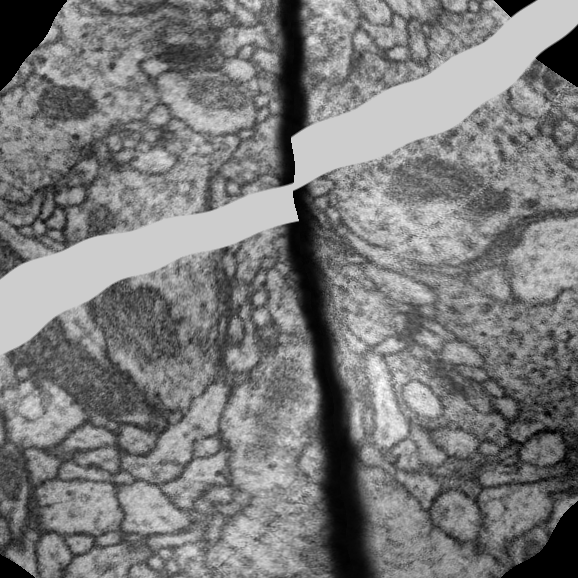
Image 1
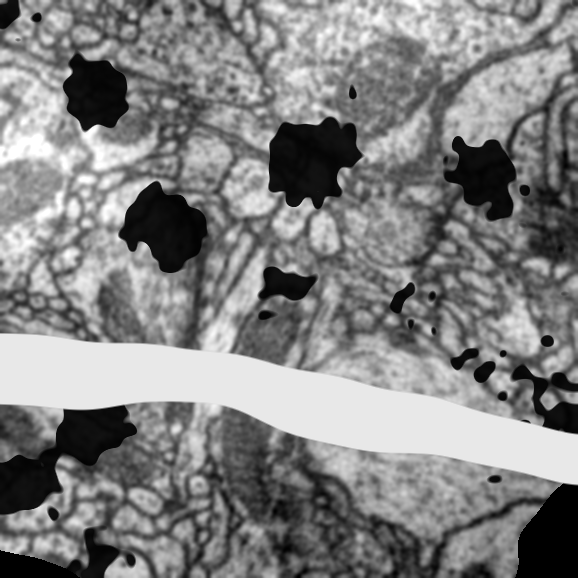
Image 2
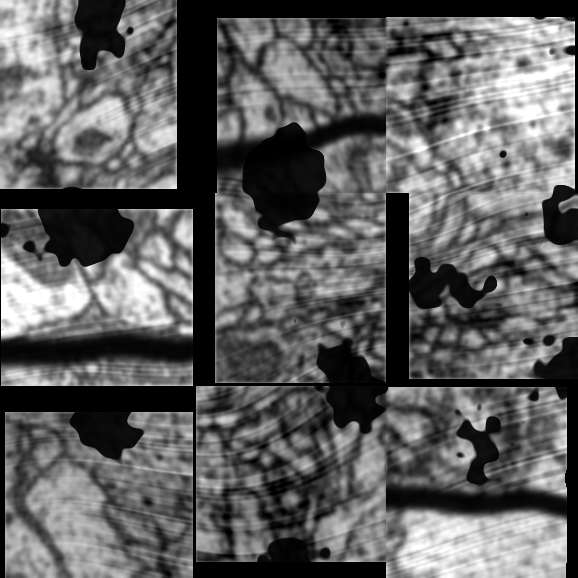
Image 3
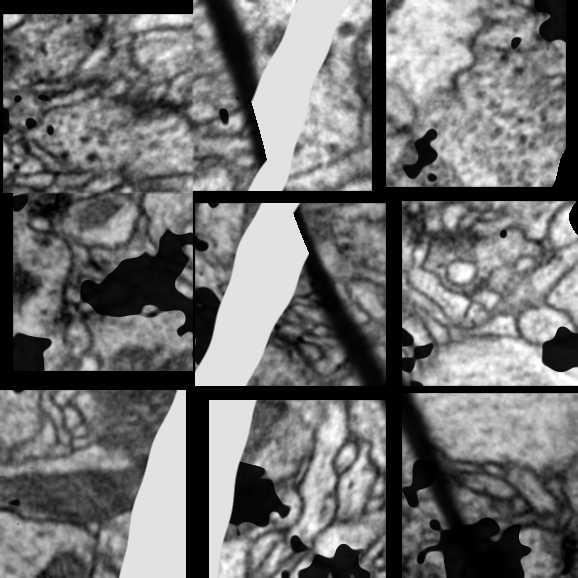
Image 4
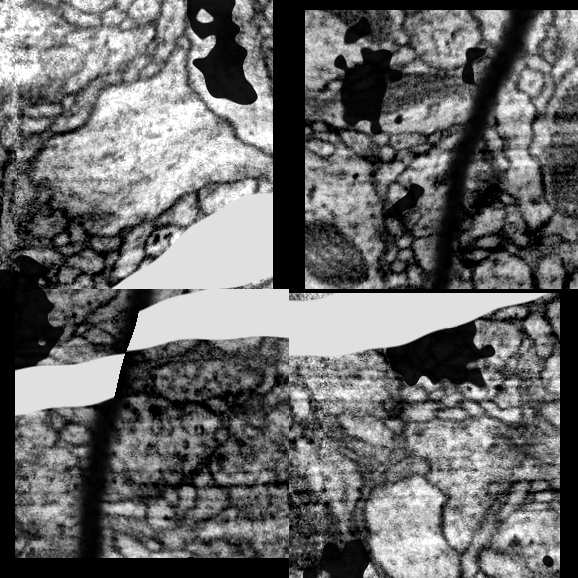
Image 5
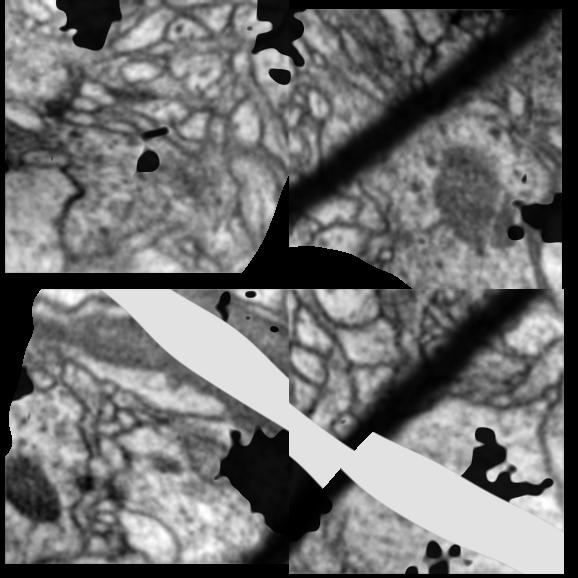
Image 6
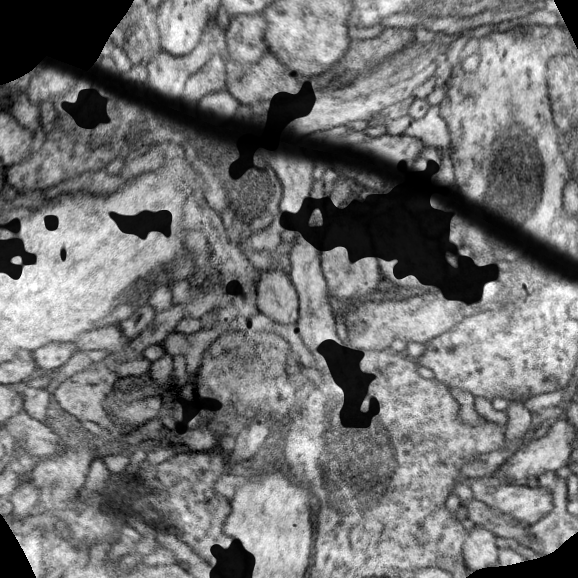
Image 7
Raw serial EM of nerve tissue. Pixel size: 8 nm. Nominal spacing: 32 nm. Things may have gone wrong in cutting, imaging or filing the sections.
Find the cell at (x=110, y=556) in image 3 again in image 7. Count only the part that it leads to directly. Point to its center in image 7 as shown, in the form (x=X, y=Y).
(x=273, y=521)

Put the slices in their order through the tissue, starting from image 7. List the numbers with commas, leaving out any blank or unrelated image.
7, 2, 5, 6, 1, 4, 3

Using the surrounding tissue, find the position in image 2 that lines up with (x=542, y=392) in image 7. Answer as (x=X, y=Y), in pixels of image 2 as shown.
(x=201, y=2)

